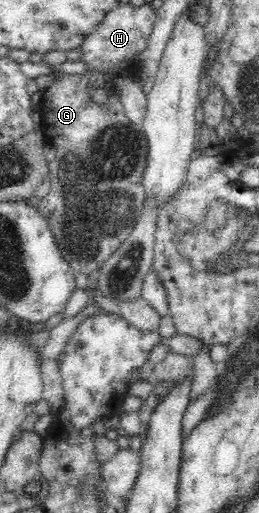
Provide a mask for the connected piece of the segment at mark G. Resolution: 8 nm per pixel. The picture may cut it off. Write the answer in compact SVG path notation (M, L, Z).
M88 72L80 73L79 75L64 74L59 79L54 80L54 83L45 89L43 92L42 103L40 104L40 115L42 116L40 126L44 135L48 141L48 145L56 148L56 158L49 163L49 179L51 181L51 188L46 197L41 198L36 203L37 212L42 217L46 218L49 223L50 229L54 234L57 241L58 249L62 254L62 257L70 264L70 267L76 274L84 273L84 275L93 278L98 270L104 265L104 262L120 247L120 244L130 235L132 229L138 219L140 219L140 213L143 211L145 203L145 189L141 184L142 174L148 167L148 142L143 129L140 125L134 124L124 112L124 105L121 103L120 97L114 91L109 91L106 102L102 104L96 104L92 102L92 96L90 91L102 87L102 85L109 85L109 76L102 74L102 72Z

